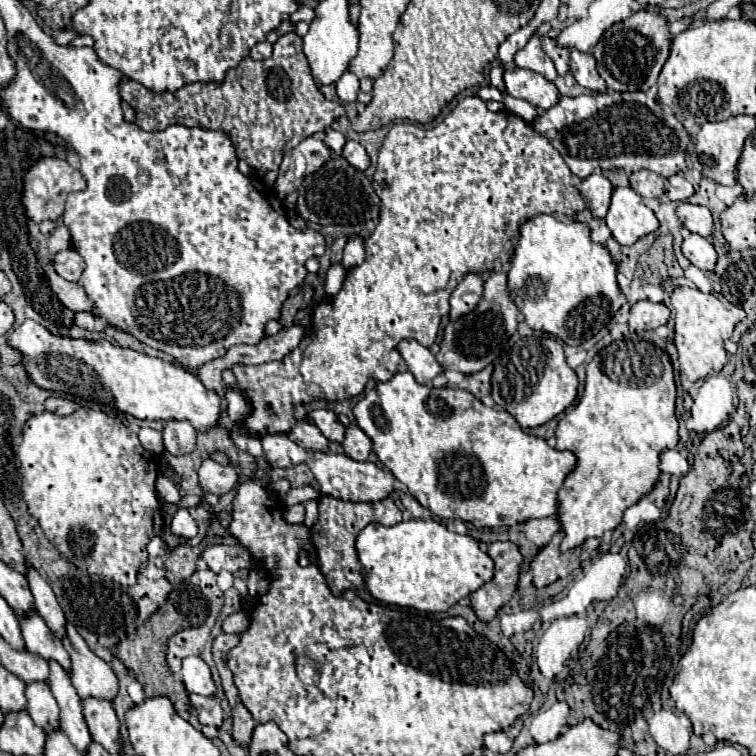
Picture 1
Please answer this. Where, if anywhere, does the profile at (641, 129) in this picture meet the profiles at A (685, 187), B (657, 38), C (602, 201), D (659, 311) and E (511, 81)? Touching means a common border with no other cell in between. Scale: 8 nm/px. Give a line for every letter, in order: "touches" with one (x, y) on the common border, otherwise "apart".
A: touches (675, 174)
B: touches (628, 90)
C: touches (592, 173)
D: apart
E: touches (552, 105)

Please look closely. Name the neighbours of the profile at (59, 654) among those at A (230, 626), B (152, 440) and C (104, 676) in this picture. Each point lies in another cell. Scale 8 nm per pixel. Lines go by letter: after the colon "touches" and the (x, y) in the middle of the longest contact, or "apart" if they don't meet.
A: apart
B: apart
C: touches (67, 653)

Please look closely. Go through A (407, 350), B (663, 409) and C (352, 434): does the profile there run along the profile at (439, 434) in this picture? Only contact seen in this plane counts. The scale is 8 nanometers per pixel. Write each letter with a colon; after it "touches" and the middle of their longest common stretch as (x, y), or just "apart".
A: touches (415, 379)
B: touches (567, 476)
C: touches (365, 434)

